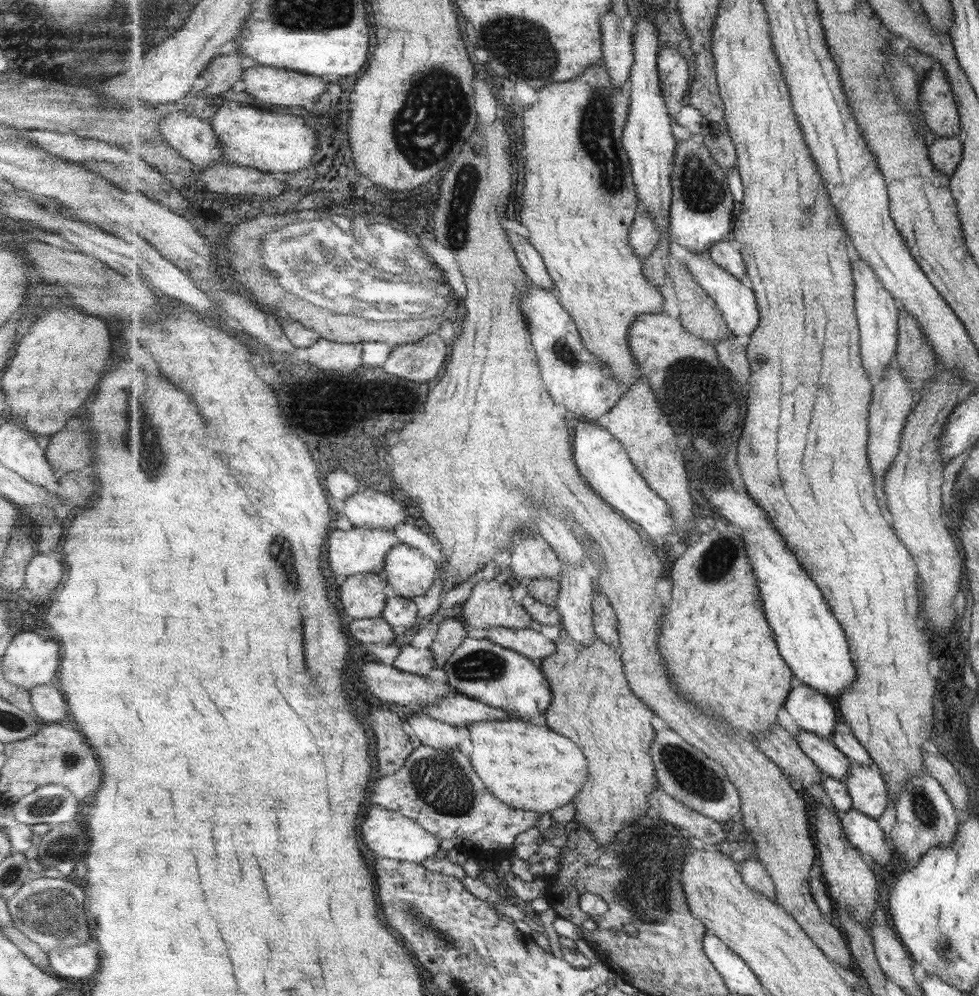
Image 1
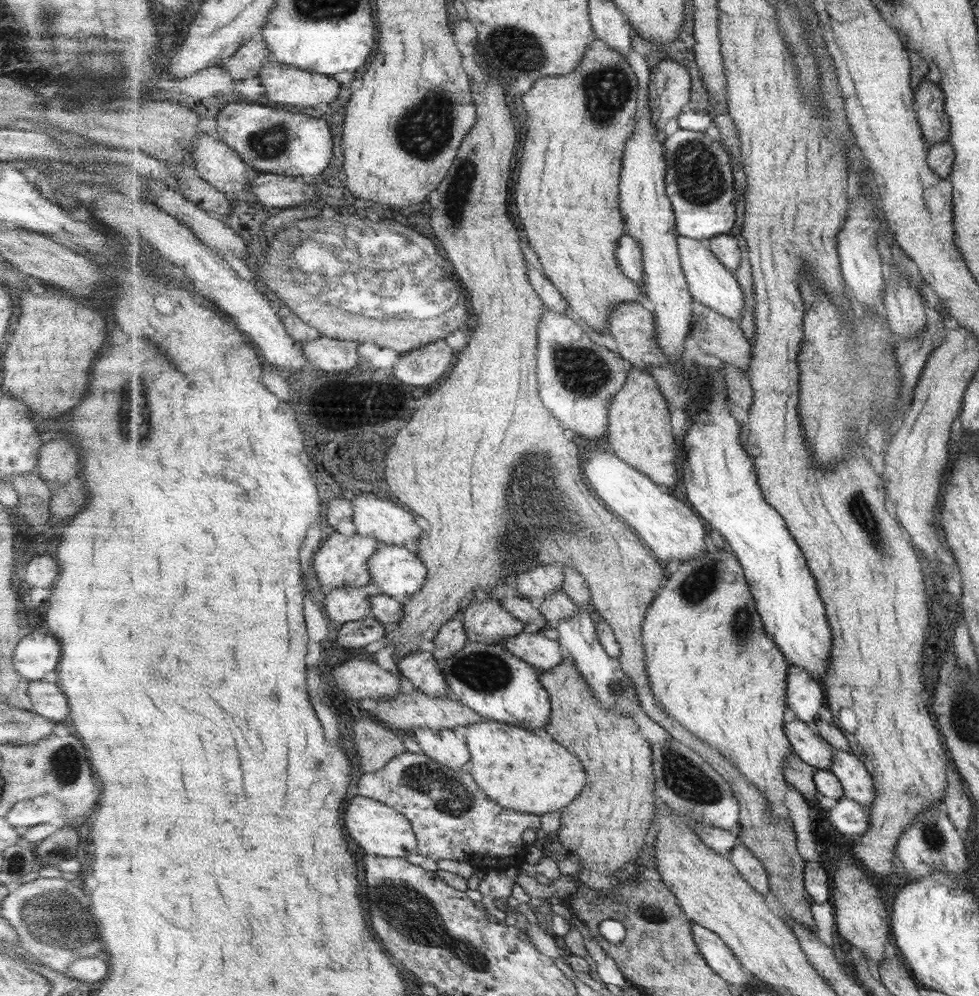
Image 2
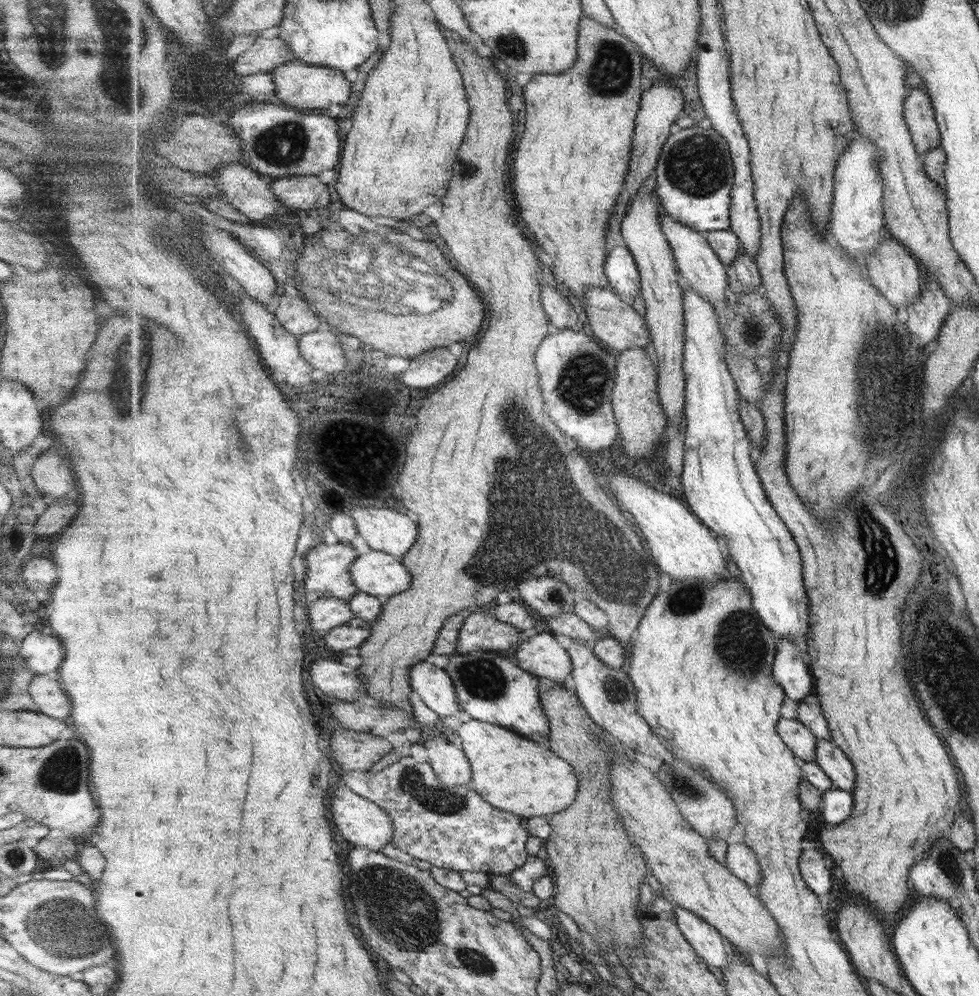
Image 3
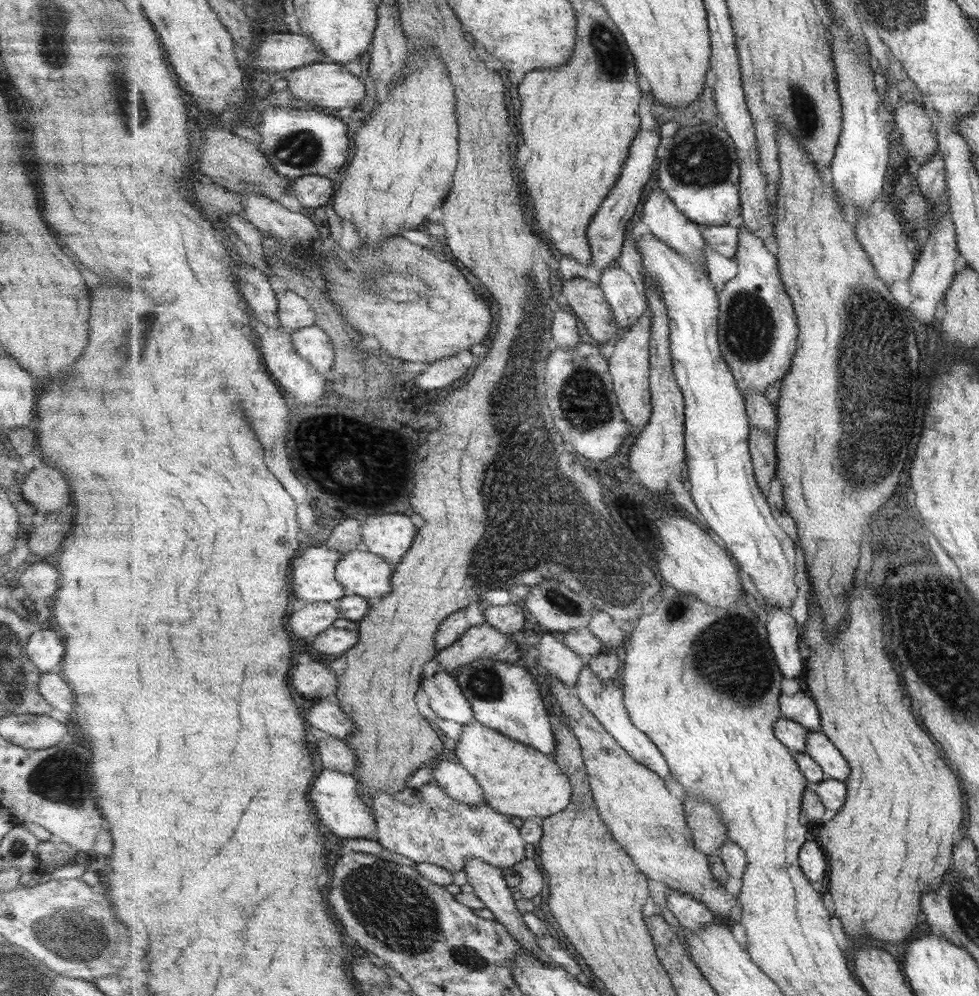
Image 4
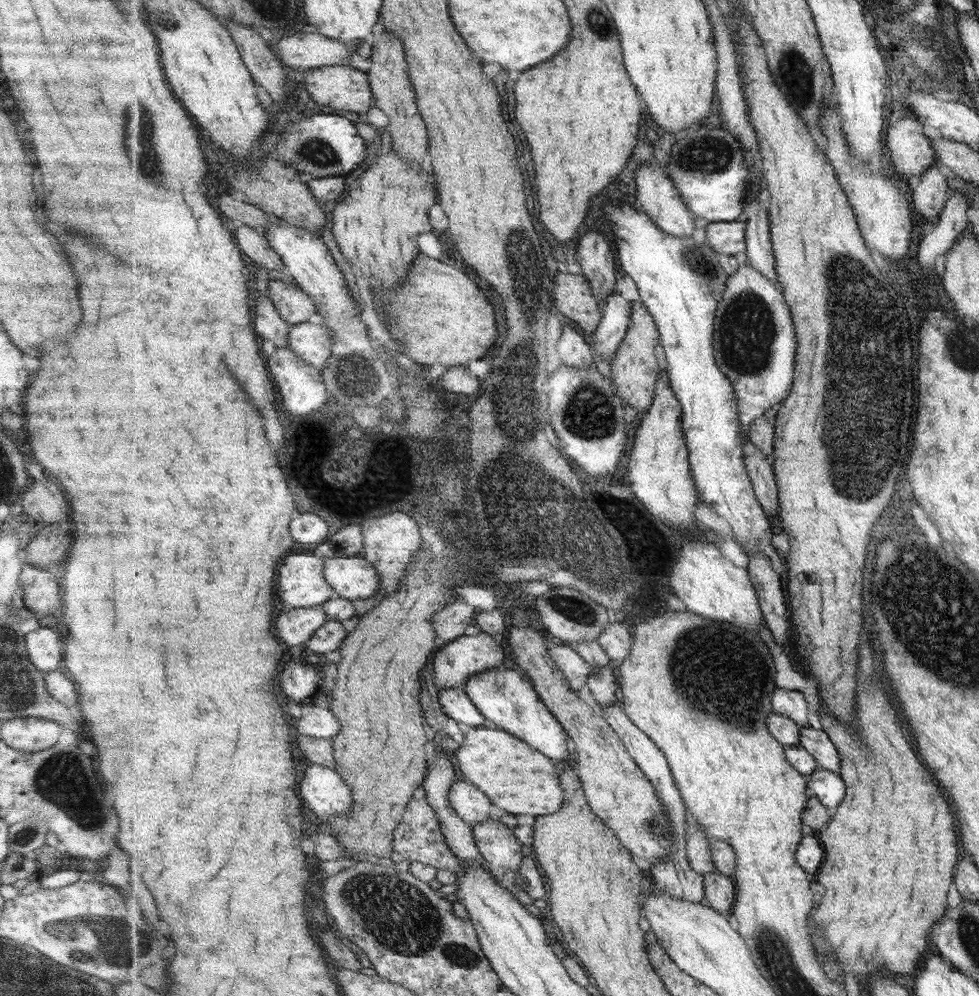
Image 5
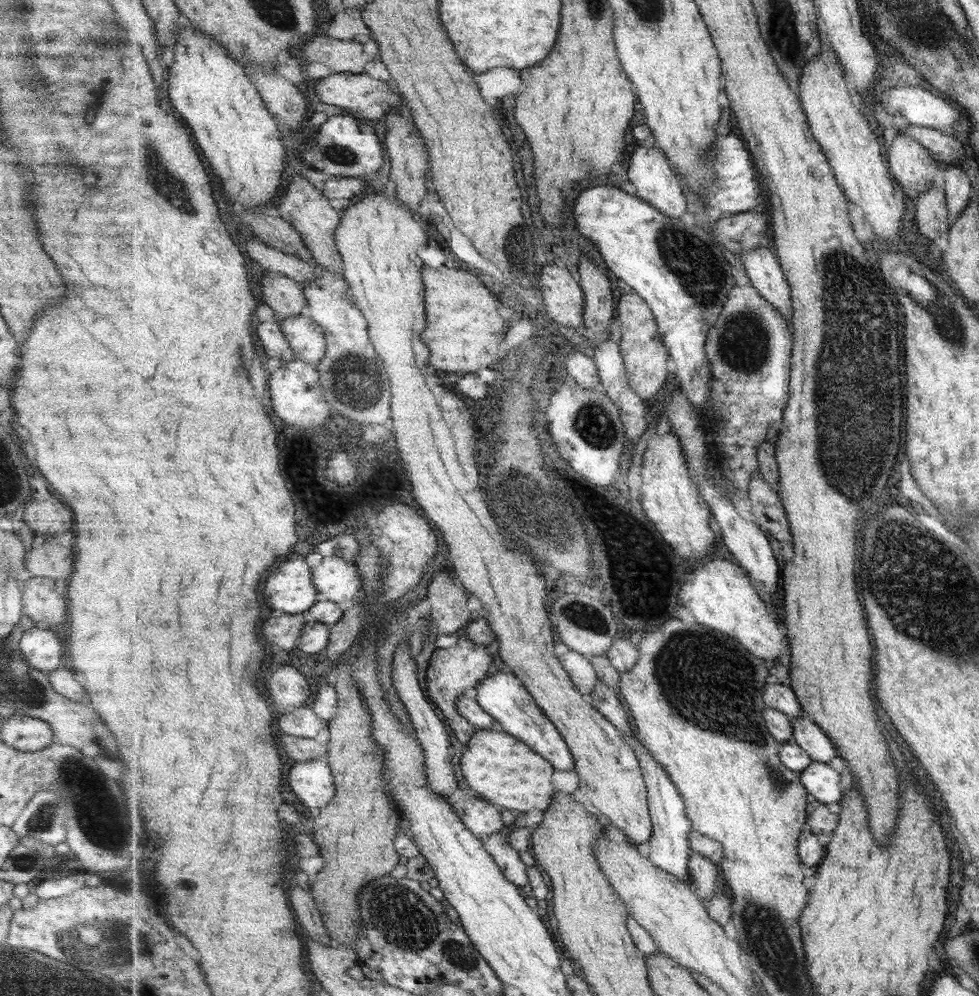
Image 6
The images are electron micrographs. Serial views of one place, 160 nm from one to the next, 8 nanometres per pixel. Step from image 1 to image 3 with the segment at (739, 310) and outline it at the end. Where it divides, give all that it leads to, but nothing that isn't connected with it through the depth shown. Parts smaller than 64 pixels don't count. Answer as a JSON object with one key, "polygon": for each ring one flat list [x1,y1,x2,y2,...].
{"polygon":[[665,208,660,212,660,223,663,234,667,237,673,254,680,270,680,274,688,285,697,289,702,295,705,295,717,309,726,306,725,290,729,286,729,278,727,277,726,263,719,258,719,255,712,249,708,242,699,231,692,229,685,223,679,222,679,219,673,218]]}

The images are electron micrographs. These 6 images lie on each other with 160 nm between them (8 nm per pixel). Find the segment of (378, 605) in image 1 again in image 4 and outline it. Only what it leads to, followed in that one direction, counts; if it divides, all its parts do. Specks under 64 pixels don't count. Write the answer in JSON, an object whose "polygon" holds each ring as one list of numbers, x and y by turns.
{"polygon":[[336,602,308,603,300,610,295,611,291,618,288,618,288,629,296,637,317,637,318,634,333,626,333,623,340,617,339,609]]}

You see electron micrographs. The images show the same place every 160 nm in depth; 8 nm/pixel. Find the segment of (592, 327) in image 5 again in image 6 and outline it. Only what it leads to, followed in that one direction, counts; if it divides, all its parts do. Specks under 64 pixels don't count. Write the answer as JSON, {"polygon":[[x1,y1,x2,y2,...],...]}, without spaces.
{"polygon":[[542,262,537,286,542,291,546,312,553,321,566,327,584,326,584,290,569,270]]}

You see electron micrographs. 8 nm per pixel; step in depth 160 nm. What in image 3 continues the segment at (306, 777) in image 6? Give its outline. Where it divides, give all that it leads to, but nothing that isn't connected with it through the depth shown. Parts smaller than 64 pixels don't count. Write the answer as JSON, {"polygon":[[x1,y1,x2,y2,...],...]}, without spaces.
{"polygon":[[344,782,336,786,330,794,330,812,341,839,355,846,367,847,369,850,380,852,381,848,392,843,394,826,389,813,375,802,371,802,371,799,351,790,351,787]]}

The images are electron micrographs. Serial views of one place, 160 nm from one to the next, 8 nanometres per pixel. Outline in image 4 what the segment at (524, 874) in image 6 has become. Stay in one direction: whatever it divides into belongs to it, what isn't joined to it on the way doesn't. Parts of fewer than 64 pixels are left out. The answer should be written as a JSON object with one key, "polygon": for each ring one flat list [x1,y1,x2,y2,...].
{"polygon":[[420,768,412,774,406,788,397,792,376,792,371,796,373,810,376,815,376,832,379,842,387,850,407,856,417,862,429,862,446,868,451,873,464,871,467,866,467,859,471,857,482,858,491,866,497,868,513,868,525,860,525,842,520,827,515,826,509,815,489,806,465,806,456,798,446,793,438,783,436,777]]}

